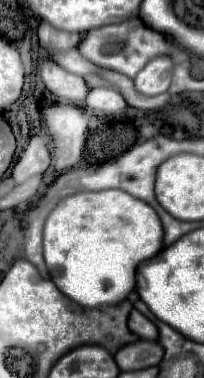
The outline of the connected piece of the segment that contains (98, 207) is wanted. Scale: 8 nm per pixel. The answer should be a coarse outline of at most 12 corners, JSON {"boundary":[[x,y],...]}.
{"boundary":[[123,190],[77,192],[47,216],[55,286],[117,306],[163,224]]}

